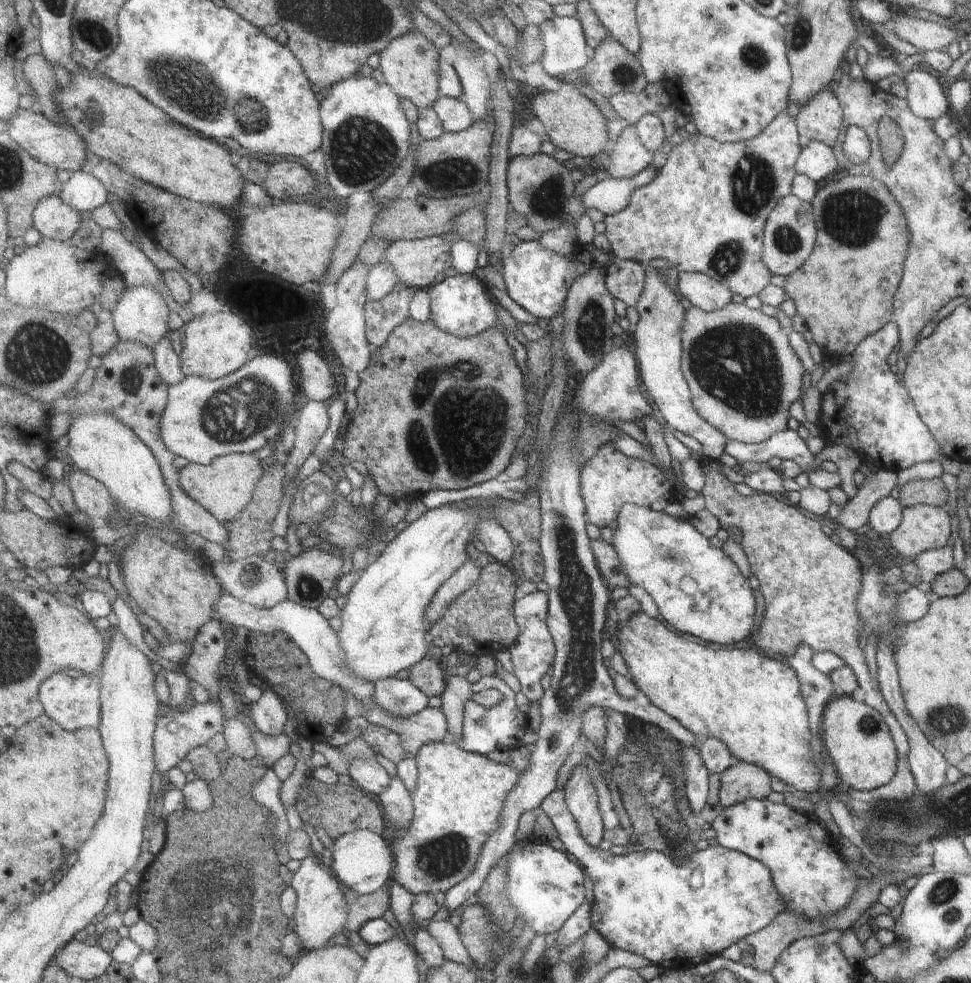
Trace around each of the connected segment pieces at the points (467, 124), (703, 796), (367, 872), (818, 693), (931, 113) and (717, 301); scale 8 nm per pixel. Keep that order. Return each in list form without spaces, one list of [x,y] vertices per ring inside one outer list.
[[[442,95],[433,107],[450,133],[459,133],[469,129],[476,121],[472,109],[463,98],[457,99]]]
[[[683,744],[682,752],[691,805],[699,813],[704,808],[709,793],[709,772],[696,747]]]
[[[360,829],[353,833],[345,834],[337,840],[333,850],[335,872],[348,892],[370,894],[387,888],[394,881],[395,864],[397,858],[393,844],[387,835],[381,835],[370,829]]]
[[[806,643],[799,644],[797,651],[786,662],[798,675],[801,691],[809,712],[809,724],[820,725],[825,706],[836,696],[836,688],[829,675],[816,670],[812,664],[814,652]]]
[[[923,70],[906,72],[904,86],[907,88],[905,99],[916,116],[934,121],[951,114],[949,99],[944,95],[944,90],[934,74]]]
[[[684,271],[680,273],[680,278],[679,293],[705,311],[721,309],[732,300],[730,287],[706,274]]]

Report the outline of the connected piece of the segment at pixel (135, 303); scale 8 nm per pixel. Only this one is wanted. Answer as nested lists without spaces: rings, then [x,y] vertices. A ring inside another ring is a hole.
[[[125,285],[126,292],[119,305],[110,313],[112,323],[116,326],[116,332],[121,341],[146,343],[152,348],[168,334],[170,334],[170,306],[164,300],[164,296],[155,287],[149,285]]]

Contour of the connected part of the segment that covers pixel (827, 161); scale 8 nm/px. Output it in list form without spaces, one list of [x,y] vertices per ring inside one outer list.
[[[810,141],[801,151],[795,172],[806,175],[815,183],[822,182],[840,169],[833,149],[820,141]]]

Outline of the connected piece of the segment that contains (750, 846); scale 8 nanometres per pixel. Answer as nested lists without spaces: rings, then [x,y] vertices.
[[[746,799],[744,802],[723,808],[718,818],[711,823],[716,838],[723,847],[758,859],[771,872],[774,888],[784,902],[782,911],[794,913],[806,921],[820,921],[842,910],[851,899],[860,880],[849,867],[842,854],[835,849],[832,836],[820,827],[815,817],[798,813],[786,805],[777,805],[766,799]]]

